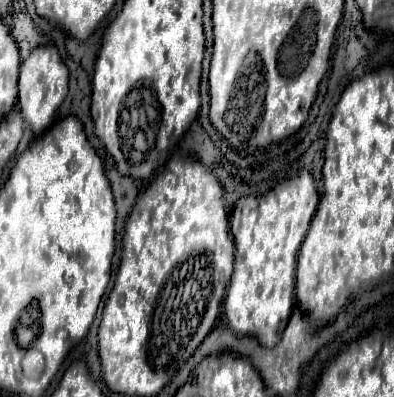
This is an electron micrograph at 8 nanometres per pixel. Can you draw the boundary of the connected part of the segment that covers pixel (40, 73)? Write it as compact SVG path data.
M37 46L35 50L31 50L31 54L27 56L27 60L21 64L21 76L19 76L19 108L23 114L23 120L29 124L29 128L33 130L33 134L43 134L53 118L55 112L59 108L59 104L63 102L65 94L67 94L67 80L69 80L69 70L63 64L57 46Z

